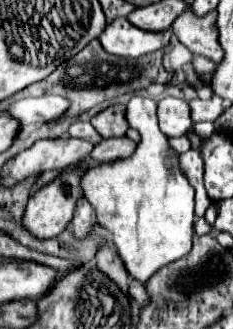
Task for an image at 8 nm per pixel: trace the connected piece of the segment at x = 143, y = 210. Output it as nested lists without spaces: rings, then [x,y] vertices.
[[[131,97],[127,103],[127,121],[141,131],[141,143],[129,159],[103,163],[85,171],[81,187],[97,211],[99,223],[113,235],[113,243],[125,263],[127,273],[141,285],[173,259],[191,251],[195,191],[181,175],[179,157],[171,151],[167,137],[159,131],[157,103],[147,97]]]

